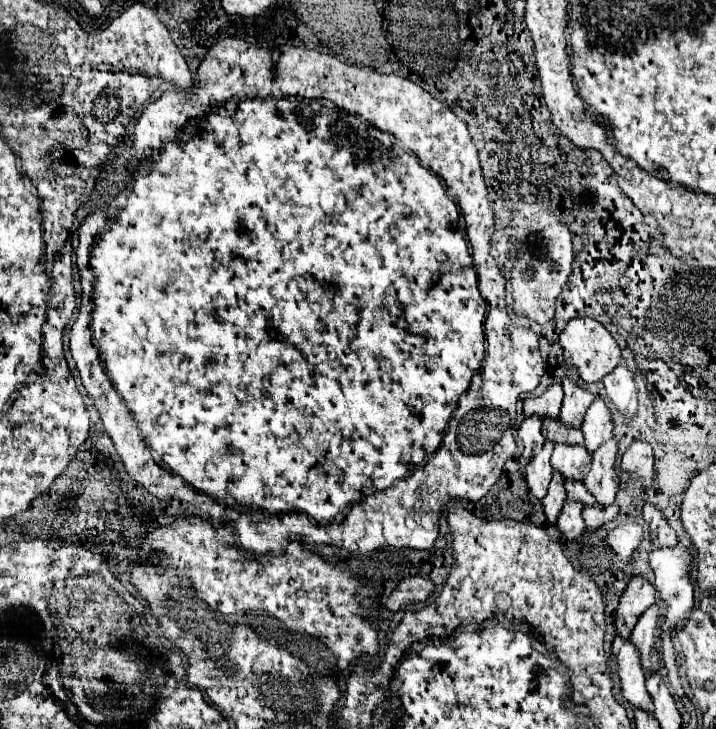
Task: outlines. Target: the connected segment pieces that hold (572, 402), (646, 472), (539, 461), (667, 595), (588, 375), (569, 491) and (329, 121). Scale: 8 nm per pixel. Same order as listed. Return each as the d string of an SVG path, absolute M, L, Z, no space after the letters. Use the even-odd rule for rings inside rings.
M566 379L562 387L564 387L564 403L560 411L560 421L564 421L564 425L568 427L580 427L586 409L594 401L594 395L576 385L572 379Z
M646 441L632 443L626 449L626 453L622 455L620 467L626 473L634 473L636 481L644 489L652 487L652 481L654 481L654 457L652 457L652 447Z
M546 443L544 449L528 463L526 467L526 483L530 493L536 499L542 499L548 491L548 483L552 479L552 467L550 467L550 455L552 455L554 445Z
M678 545L674 549L654 549L650 553L650 567L654 571L654 589L658 593L658 599L666 605L664 607L664 615L662 615L662 631L670 631L676 627L678 621L682 621L692 605L694 605L694 587L692 587L692 579L690 579L690 553L686 551L686 547Z
M590 317L572 319L572 323L568 323L566 329L560 333L560 345L564 349L564 361L568 365L572 365L578 371L580 379L586 383L602 381L608 373L612 373L612 369L616 369L616 365L622 359L614 337L606 331L606 327L602 323L598 323Z
M566 479L566 481L564 481L564 487L566 487L566 497L568 497L568 501L578 501L578 503L582 503L582 505L594 505L594 503L596 503L596 499L586 491L584 483Z
M228 37L228 39L224 39L224 41L220 41L220 43L216 43L216 45L212 45L212 47L210 47L210 51L208 51L208 53L206 53L206 57L204 57L204 61L202 61L202 63L200 63L200 67L198 67L198 85L194 85L194 89L192 89L192 93L190 93L190 98L189 98L189 97L186 97L186 91L178 91L178 89L170 89L170 91L166 91L166 93L164 93L164 95L162 95L162 97L160 97L160 99L156 99L156 101L154 101L154 103L148 103L148 107L146 107L146 109L144 109L144 111L142 111L142 115L140 115L140 119L138 119L138 121L136 121L136 125L138 125L138 131L136 131L136 135L170 135L170 139L172 139L172 135L174 135L174 133L176 133L176 129L180 129L180 131L178 131L178 135L176 135L176 139L172 139L172 141L170 141L170 143L166 143L166 145L164 145L164 147L162 147L162 149L160 149L160 151L158 151L158 161L154 161L154 163L156 163L156 165L154 165L154 169L152 169L152 171L148 171L148 173L146 173L146 175L136 175L136 181L132 181L132 189L130 189L130 191L128 191L128 205L126 205L126 207L124 207L124 209L122 209L122 211L118 211L118 215L116 215L116 219L114 219L114 221L112 221L112 223L110 223L110 225L108 225L108 227L106 227L106 231L104 231L104 225L106 225L106 219L104 219L104 215L102 215L102 213L100 213L100 211L96 211L96 213L92 213L92 215L90 215L90 217L88 217L88 219L86 219L86 221L84 221L84 223L82 223L82 227L80 227L80 231L78 231L78 239L80 239L80 245L78 245L78 253L76 253L76 255L78 255L78 261L76 261L76 263L78 263L78 269L80 269L80 283L82 283L82 305L80 305L80 309L78 309L78 317L76 317L76 321L74 321L74 325L72 325L72 329L70 329L70 353L72 353L72 357L74 357L74 361L76 361L76 367L78 367L78 371L80 371L80 379L82 379L82 385L84 385L84 389L86 389L86 393L88 393L88 395L90 395L90 397L92 397L92 405L94 405L94 407L96 407L96 411L98 411L98 413L100 413L100 419L102 419L102 423L104 423L104 429L106 429L106 433L108 433L108 435L110 435L110 437L112 437L112 441L114 441L114 445L116 445L116 451L118 451L118 453L120 453L120 457L122 457L122 461L124 461L124 467L126 467L126 471L128 471L128 475L130 475L130 477L132 477L132 479L134 479L134 481L136 481L136 483L140 483L140 485L142 485L142 487L144 487L144 489L146 489L146 491L150 491L150 493L152 493L152 495L156 495L156 497L158 497L158 499L172 499L172 498L174 498L174 497L178 497L178 499L186 499L186 493L188 493L188 491L192 491L192 487L196 487L196 489L200 489L200 491L204 491L204 493L208 493L208 495L210 495L210 497L214 497L214 499L220 499L220 501L228 501L228 499L230 499L230 497L232 497L232 499L234 499L234 501L236 501L236 505L240 505L240 503L244 503L244 505L254 505L254 507L258 507L258 509L262 509L262 511L268 511L268 513L272 513L272 515L276 515L276 513L286 513L286 511L290 511L290 509L298 509L298 511L304 511L304 513L308 513L308 515L310 515L310 517L314 517L314 519L316 519L316 521L332 521L332 519L334 519L334 517L340 517L340 515L344 515L344 513L346 513L346 509L348 509L348 507L350 507L350 505L352 505L352 503L356 503L356 501L358 501L358 503L356 503L356 505L352 505L352 507L350 507L350 511L348 511L348 515L346 515L346 517L344 517L344 521L342 521L342 523L328 523L328 525L324 525L324 529L322 529L322 527L320 527L320 525L314 525L314 527L316 527L316 531L318 531L318 533L316 533L316 535L314 535L314 533L312 533L312 535L310 535L310 537L312 537L312 541L314 541L314 543L330 543L330 537L332 537L332 545L336 545L336 547L342 547L342 549L348 549L348 551L349 551L349 552L351 552L351 553L355 553L355 552L358 552L358 553L361 553L361 554L366 554L366 553L370 553L370 552L372 552L372 551L374 551L374 549L378 549L378 547L384 547L384 545L390 545L390 547L410 547L410 549L430 549L430 547L432 547L432 543L434 543L434 541L436 541L436 537L438 537L438 534L439 534L439 523L438 523L438 522L439 522L439 519L440 519L440 513L442 513L442 509L444 509L444 507L446 507L446 505L448 505L448 497L456 497L456 499L466 499L466 501L480 501L480 499L482 499L482 497L484 497L484 495L486 495L486 493L488 493L488 491L490 491L490 487L492 487L492 485L494 485L494 483L496 483L496 481L498 481L498 477L500 477L500 475L502 475L502 467L504 467L504 463L506 463L506 459L510 459L510 457L514 457L514 453L516 453L516 443L514 443L514 435L512 435L512 427L514 427L514 417L516 417L516 403L518 403L518 397L520 397L520 395L522 395L522 393L530 393L530 391L534 391L534 389L536 389L536 387L538 387L538 383L540 383L540 375L542 375L542 369L540 369L540 365L544 365L544 361L542 361L542 357L540 357L540 349L538 349L538 335L536 335L536 333L532 333L532 331L530 331L530 329L526 329L526 327L522 327L522 325L516 325L516 323L514 323L514 321L512 321L512 319L510 319L510 317L508 317L508 311L506 311L506 303L504 303L504 283L506 283L506 277L505 277L505 271L506 271L506 275L508 275L508 279L510 279L510 283L512 283L512 289L514 289L514 315L516 315L516 317L522 317L522 315L524 315L524 317L528 317L528 319L532 319L532 321L534 321L534 323L538 323L538 325L544 325L544 323L548 323L548 321L550 321L550 319L552 319L552 317L554 317L554 301L556 301L556 297L558 297L558 295L560 295L560 291L562 291L562 287L564 287L564 285L566 285L566 283L568 283L568 277L570 277L570 273L572 273L572 261L574 261L574 255L572 255L572 241L570 241L570 239L572 239L572 235L570 235L570 231L568 231L568 227L566 227L566 225L564 225L564 223L562 223L562 221L560 221L560 219L558 219L558 217L554 217L554 215L552 215L552 213L550 213L550 209L548 209L548 207L546 207L546 205L544 205L544 203L524 203L524 205L522 205L522 209L520 209L520 211L518 211L518 213L516 213L516 215L514 215L514 217L512 217L512 221L510 221L510 225L508 225L508 227L504 227L504 231L502 231L502 233L500 233L500 237L498 237L498 241L496 241L496 251L498 251L498 259L500 259L500 263L502 263L502 265L501 265L501 264L500 264L500 263L498 263L498 261L497 261L497 259L496 259L496 257L492 257L492 255L490 255L490 241L492 241L492 235L494 235L494 211L492 211L492 203L490 203L490 201L488 201L488 189L486 189L486 185L484 185L484 179L482 179L482 171L480 171L480 163L478 163L478 151L476 151L476 147L474 147L474 143L472 143L472 139L470 139L470 135L468 135L468 129L466 129L466 123L462 123L462 121L460 121L460 119L458 119L458 117L456 117L456 115L454 115L454 113L452 113L452 111L450 111L450 109L448 109L448 107L446 107L446 105L442 105L442 103L440 103L440 101L436 101L436 99L434 99L434 97L432 97L432 95L430 95L430 93L428 93L428 91L424 91L424 89L422 89L422 87L420 87L420 85L416 85L416 83L412 83L412 81L408 81L408 79L404 79L404 77L398 77L398 75L380 75L380 73L376 73L376 71L374 71L374 69L368 69L368 67L362 67L362 69L360 69L360 67L354 67L354 65L346 65L346 63L342 63L342 61L340 61L340 59L336 59L336 57L332 57L332 55L326 55L326 53L318 53L318 51L310 51L310 49L304 49L304 47L296 47L296 46L292 46L292 45L284 45L284 46L283 46L283 47L280 47L280 49L270 49L270 48L264 48L264 47L257 47L257 46L256 46L256 45L248 45L248 43L247 43L247 42L245 42L245 41L242 41L242 39L236 39L236 37ZM458 211L460 211L460 215L462 215L462 217L464 217L464 221L466 221L466 239L468 239L468 243L466 243L466 239L464 239L464 233L462 233L462 229L460 229L460 221L458 221L458 217L460 217L460 215L458 215ZM90 319L92 319L92 331L94 331L94 337L96 337L96 341L98 341L98 347L100 347L100 351L98 351L98 349L96 349L96 345L94 345L94 341L92 341L92 331L90 331ZM144 441L146 441L146 443L148 443L148 445L150 445L150 449L154 449L154 451L156 451L156 453L158 453L158 455L160 455L160 459L162 459L162 463L166 463L166 467L168 467L168 469L170 469L170 471L172 471L172 472L170 472L170 471L169 471L169 470L168 470L168 469L166 469L166 468L164 468L164 467L160 467L160 465L158 465L158 463L156 463L156 461L154 461L154 459L152 459L152 453L151 453L151 450L150 450L150 449L148 449L148 445L146 445L146 443L144 443ZM424 459L428 459L428 463L426 463L426 465L422 465L422 467L418 467L418 469L416 469L416 471L412 471L412 473L410 473L410 469L414 469L414 467L416 467L416 465L418 465L418 463L424 463Z

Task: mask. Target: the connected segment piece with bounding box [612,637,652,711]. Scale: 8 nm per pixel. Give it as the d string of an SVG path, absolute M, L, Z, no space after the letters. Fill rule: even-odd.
M616 637L612 643L612 657L616 659L616 675L620 677L622 697L634 707L648 711L650 695L644 685L644 671L640 665L640 653L630 641Z

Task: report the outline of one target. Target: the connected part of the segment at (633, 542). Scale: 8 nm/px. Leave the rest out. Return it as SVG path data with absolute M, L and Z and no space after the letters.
M626 523L608 533L608 545L622 563L632 561L632 553L642 541L642 529L636 523Z

